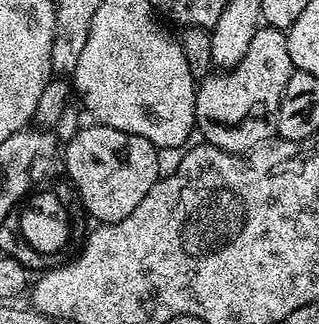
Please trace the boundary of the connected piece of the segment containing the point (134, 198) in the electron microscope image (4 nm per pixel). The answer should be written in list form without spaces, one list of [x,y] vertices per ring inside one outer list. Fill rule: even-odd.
[[[94,123],[92,128],[78,127],[76,131],[69,145],[66,148],[64,145],[63,160],[65,156],[65,172],[81,195],[82,206],[101,224],[114,224],[127,218],[158,182],[158,148],[147,142],[147,138],[105,124]]]

